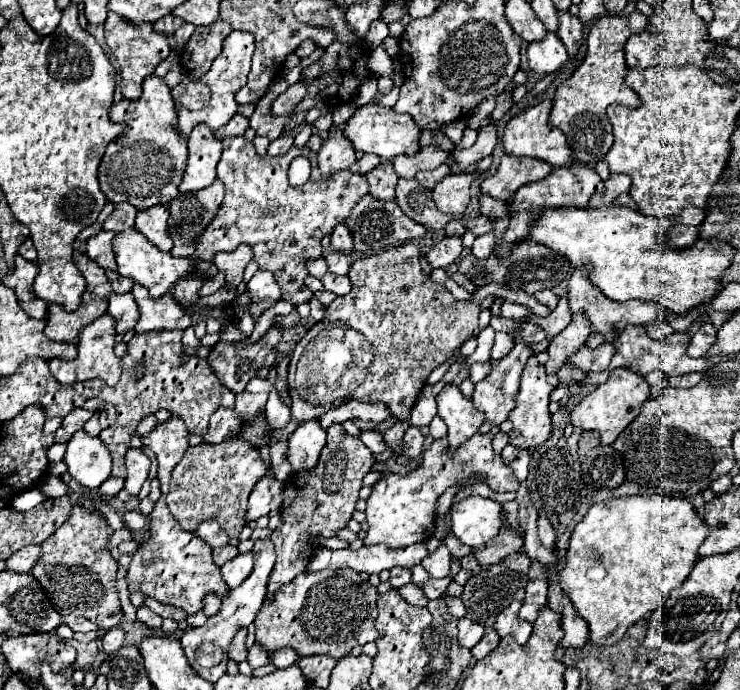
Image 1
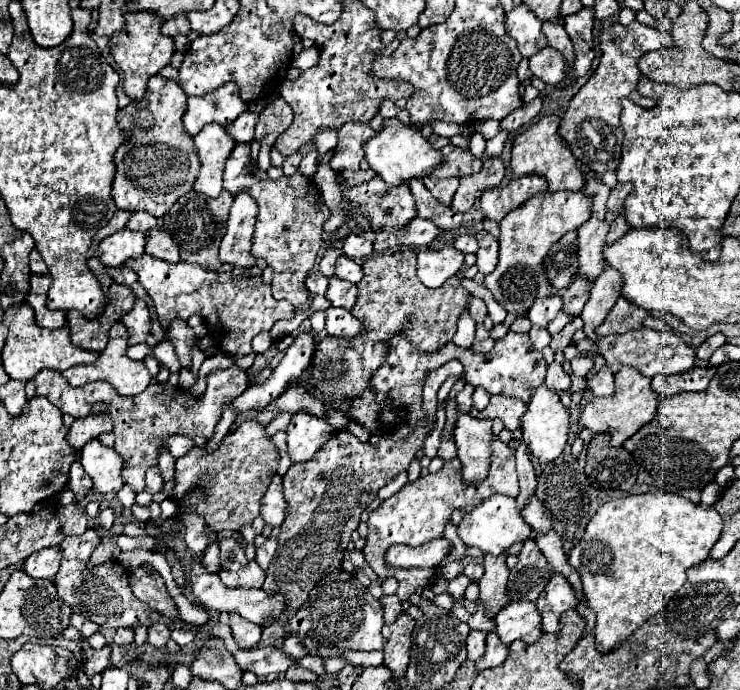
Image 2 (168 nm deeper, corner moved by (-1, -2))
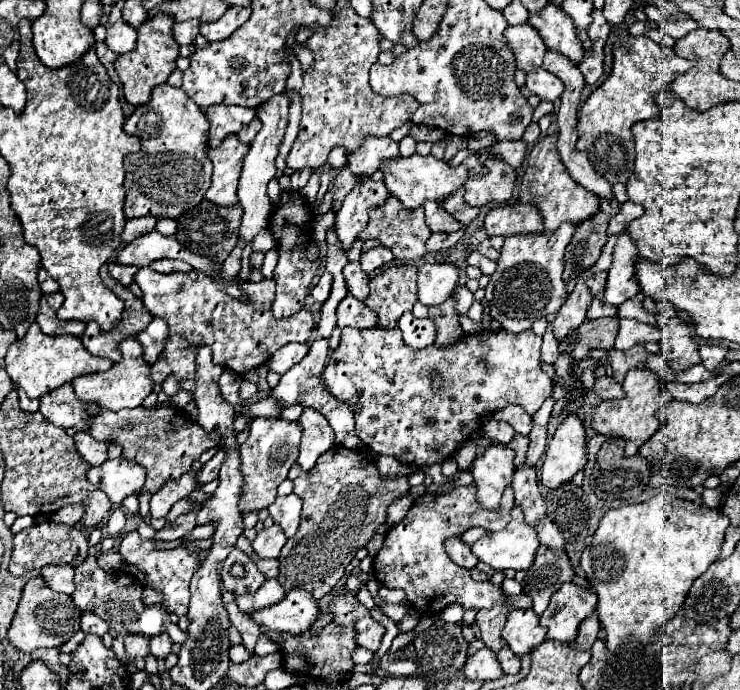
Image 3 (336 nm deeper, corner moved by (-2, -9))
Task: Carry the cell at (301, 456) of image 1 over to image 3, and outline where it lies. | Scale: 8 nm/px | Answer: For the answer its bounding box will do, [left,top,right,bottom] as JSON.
[296,409,334,471]

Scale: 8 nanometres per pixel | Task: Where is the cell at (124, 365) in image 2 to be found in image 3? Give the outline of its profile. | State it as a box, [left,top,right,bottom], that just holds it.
[72,337,152,411]

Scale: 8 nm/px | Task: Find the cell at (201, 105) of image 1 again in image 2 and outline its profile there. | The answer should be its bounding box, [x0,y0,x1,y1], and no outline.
[183,84,249,136]

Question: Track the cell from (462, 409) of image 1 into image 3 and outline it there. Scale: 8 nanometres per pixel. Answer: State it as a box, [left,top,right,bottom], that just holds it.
[470,443,514,509]

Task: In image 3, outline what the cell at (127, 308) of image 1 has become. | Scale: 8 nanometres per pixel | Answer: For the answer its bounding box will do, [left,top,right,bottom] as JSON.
[136,317,168,365]

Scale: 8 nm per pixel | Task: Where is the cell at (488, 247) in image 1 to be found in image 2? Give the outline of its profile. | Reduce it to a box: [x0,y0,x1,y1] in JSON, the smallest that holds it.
[477,230,499,274]

